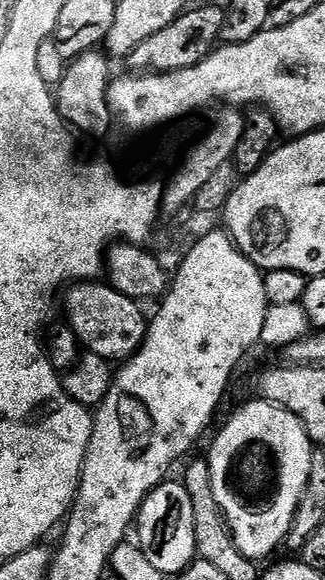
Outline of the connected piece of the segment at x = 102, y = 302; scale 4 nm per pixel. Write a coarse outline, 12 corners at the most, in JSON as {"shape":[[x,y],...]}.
{"shape":[[103,280],[68,285],[66,325],[86,353],[123,364],[149,318]]}

